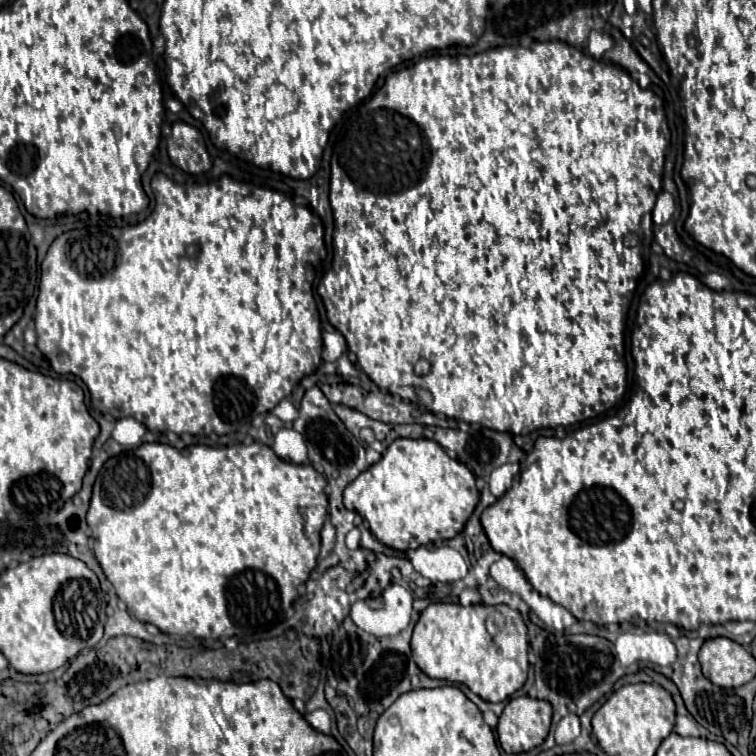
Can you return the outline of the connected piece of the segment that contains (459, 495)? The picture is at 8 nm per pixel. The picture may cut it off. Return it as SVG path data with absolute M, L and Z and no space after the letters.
M395 439L375 465L371 465L351 485L347 485L343 503L369 523L371 533L383 545L397 551L407 551L413 541L415 547L421 547L437 539L453 539L457 533L461 533L479 503L479 491L475 487L475 475L463 463L451 459L439 443L429 439Z

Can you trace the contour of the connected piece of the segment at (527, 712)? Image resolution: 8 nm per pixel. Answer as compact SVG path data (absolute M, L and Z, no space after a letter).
M511 699L497 725L497 737L505 753L527 753L539 747L551 727L551 705L541 699Z

